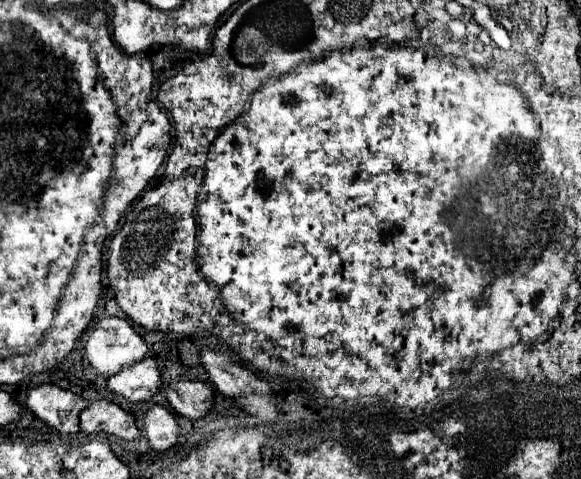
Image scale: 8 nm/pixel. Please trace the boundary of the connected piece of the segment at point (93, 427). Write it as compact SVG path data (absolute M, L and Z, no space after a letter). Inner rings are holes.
M107 400L89 402L89 406L81 410L79 420L83 434L113 434L125 440L139 438L135 418Z

